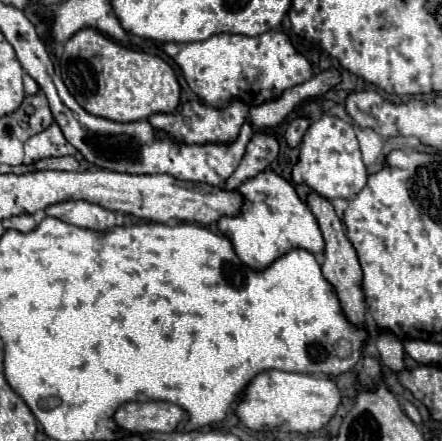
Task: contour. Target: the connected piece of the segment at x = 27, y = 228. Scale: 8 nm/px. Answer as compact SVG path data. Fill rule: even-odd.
M21 214L21 216L13 216L13 218L7 218L3 222L3 228L13 228L13 230L19 230L19 232L31 232L35 228L35 220L31 214Z

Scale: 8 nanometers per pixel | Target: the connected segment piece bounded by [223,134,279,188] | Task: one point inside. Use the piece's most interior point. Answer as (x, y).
(262, 150)

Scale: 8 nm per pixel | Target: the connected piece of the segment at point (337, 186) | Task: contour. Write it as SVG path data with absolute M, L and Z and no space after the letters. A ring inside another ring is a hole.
M323 116L319 122L311 124L299 144L299 162L293 166L291 182L305 184L327 200L353 198L359 194L367 184L367 168L361 160L361 150L353 126L335 116Z

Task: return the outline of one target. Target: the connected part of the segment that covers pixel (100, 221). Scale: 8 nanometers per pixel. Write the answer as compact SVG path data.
M85 200L59 202L59 204L49 206L45 212L47 212L47 216L55 216L73 226L89 228L89 230L97 230L97 232L105 232L113 226L123 226L123 222L125 222L125 214L105 210L105 208L85 202Z

